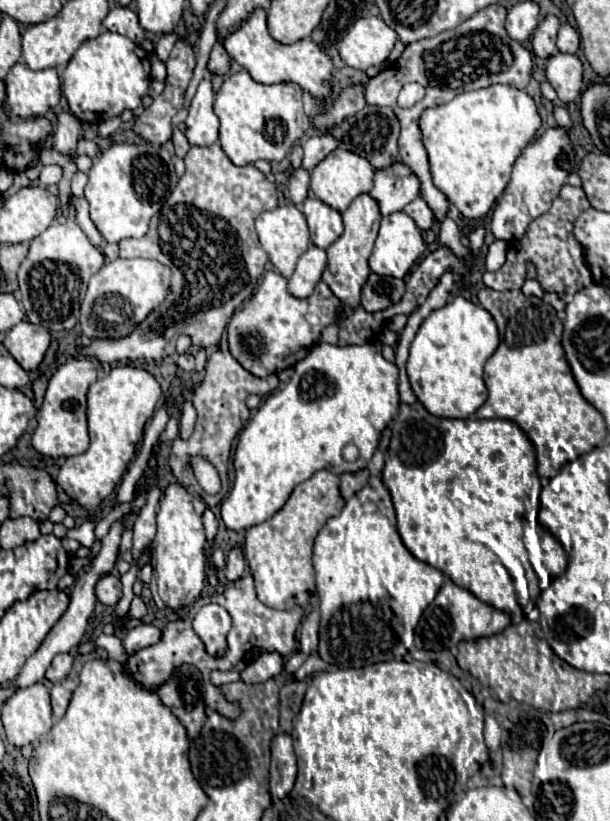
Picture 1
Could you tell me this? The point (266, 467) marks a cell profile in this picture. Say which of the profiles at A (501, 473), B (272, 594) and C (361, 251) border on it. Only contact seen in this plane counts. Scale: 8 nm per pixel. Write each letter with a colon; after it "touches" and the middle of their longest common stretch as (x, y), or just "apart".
A: touches (396, 414)
B: touches (289, 497)
C: touches (328, 342)

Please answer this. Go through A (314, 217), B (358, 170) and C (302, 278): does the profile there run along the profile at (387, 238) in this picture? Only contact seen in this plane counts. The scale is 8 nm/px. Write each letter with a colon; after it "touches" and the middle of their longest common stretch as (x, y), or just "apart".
A: apart
B: apart
C: apart

